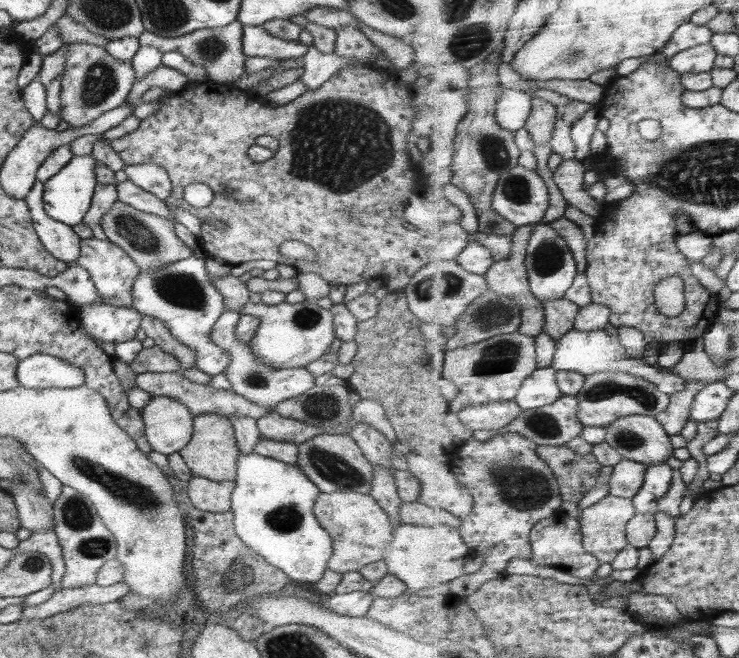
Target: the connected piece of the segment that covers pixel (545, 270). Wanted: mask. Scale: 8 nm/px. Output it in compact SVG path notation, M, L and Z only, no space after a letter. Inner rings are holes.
M542 222L535 228L527 253L526 267L534 295L543 303L548 300L559 300L566 296L572 288L576 276L580 274L577 256L569 243L561 236L561 232L551 224Z

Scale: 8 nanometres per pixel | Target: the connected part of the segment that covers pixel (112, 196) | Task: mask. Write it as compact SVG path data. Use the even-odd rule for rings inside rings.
M97 183L91 200L91 206L84 215L83 220L86 226L90 226L93 238L98 238L98 240L108 239L106 233L103 232L100 222L102 222L102 216L114 206L116 201L118 201L117 188L114 184Z

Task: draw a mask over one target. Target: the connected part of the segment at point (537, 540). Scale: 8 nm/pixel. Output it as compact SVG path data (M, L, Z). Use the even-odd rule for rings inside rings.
M563 510L555 513L551 518L541 521L531 533L534 555L538 564L566 570L568 574L575 574L582 580L597 579L596 574L603 562L594 553L586 550L582 528L583 525L579 518L572 518Z

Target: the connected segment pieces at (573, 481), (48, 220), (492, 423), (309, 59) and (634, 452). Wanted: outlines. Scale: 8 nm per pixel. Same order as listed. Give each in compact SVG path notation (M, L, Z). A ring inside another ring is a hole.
M540 445L538 454L554 469L566 501L580 504L602 477L604 466L593 452L584 455L574 452L567 445Z
M36 180L24 198L34 222L34 231L44 249L53 254L54 258L70 264L75 263L80 254L81 239L73 227L58 222L44 211L43 190L44 182Z
M492 401L468 405L460 412L460 418L475 432L500 430L514 422L522 411L516 401Z
M313 44L308 45L307 48L308 51L300 57L304 69L300 80L306 86L306 91L320 88L326 80L340 71L342 67L358 63L354 58L348 58L348 56L338 56L336 53L324 54Z
M634 414L618 419L607 426L607 441L625 459L648 466L668 464L668 459L676 454L672 436L654 415Z

